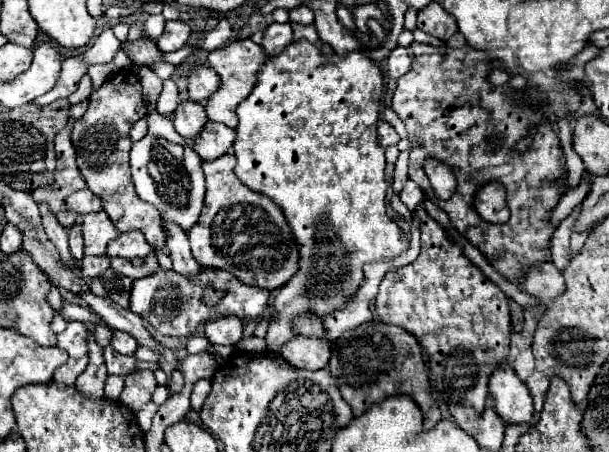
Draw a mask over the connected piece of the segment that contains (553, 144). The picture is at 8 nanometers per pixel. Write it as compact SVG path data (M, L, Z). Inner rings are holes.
M413 43L411 51L415 55L413 67L397 81L393 95L393 111L405 123L407 133L421 137L421 145L411 147L409 155L409 179L413 179L423 193L441 207L457 231L467 237L489 263L505 275L509 281L517 281L525 267L539 261L549 261L549 239L553 225L549 225L551 209L557 205L565 189L555 189L547 181L553 181L565 173L565 167L559 165L561 149L559 137L551 125L547 125L537 113L535 107L529 109L527 103L515 101L515 91L509 85L493 87L487 83L491 67L487 65L487 53L477 51L469 45L461 49L451 49L447 45L433 47L427 43ZM529 125L539 125L531 147L527 153L513 153L513 145L527 135ZM427 159L437 159L453 169L457 179L457 189L451 199L441 201L433 195L429 179L423 171ZM511 163L511 173L499 177L507 191L507 207L511 217L503 225L493 225L481 219L473 207L475 193L493 177L485 177L487 167Z

